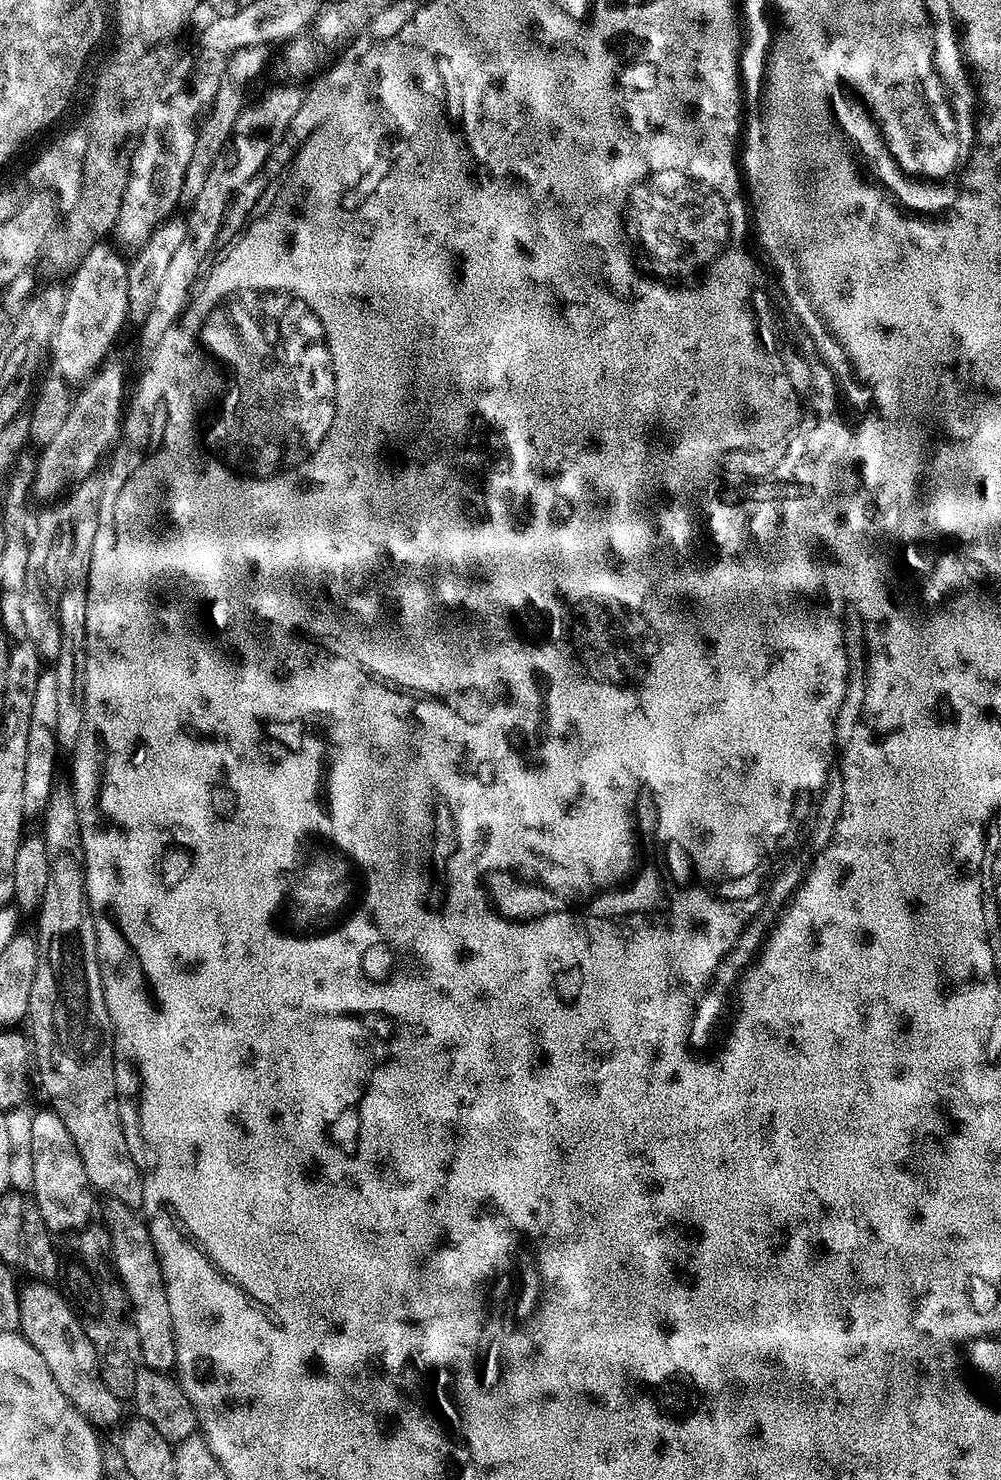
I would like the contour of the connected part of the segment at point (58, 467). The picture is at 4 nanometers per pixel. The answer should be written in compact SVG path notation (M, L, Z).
M104 366L79 389L66 422L48 445L39 449L40 461L36 464L36 477L30 483L30 492L40 500L56 500L65 495L69 486L83 482L101 463L100 455L107 453L112 442L122 432L122 411L125 407L124 372L120 368Z

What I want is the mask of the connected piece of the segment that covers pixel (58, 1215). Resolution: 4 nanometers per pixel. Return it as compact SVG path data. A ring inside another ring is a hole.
M45 1110L33 1118L32 1125L28 1128L28 1136L32 1139L33 1148L32 1192L36 1195L33 1196L34 1203L42 1214L42 1222L46 1222L46 1226L54 1234L76 1234L87 1228L93 1219L94 1189L88 1183L86 1166L82 1166L78 1146L74 1146L74 1138L70 1138L66 1122L62 1122L56 1112Z

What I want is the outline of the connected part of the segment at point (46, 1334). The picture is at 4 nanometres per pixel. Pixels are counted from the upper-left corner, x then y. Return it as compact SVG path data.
M48 1282L32 1283L36 1284L20 1288L20 1335L28 1339L38 1354L42 1354L46 1366L50 1366L50 1374L54 1374L54 1382L58 1382L58 1390L66 1394L68 1401L89 1422L96 1426L119 1425L125 1405L114 1394L110 1394L106 1382L100 1376L96 1351L86 1330L80 1325L75 1308L59 1287Z

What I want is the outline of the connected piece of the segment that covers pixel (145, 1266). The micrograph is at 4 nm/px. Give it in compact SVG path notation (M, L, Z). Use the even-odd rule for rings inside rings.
M111 1198L103 1202L105 1204L102 1223L110 1234L112 1263L116 1265L116 1272L120 1275L120 1285L128 1295L132 1321L138 1330L143 1367L171 1373L176 1366L174 1318L170 1314L170 1298L166 1298L166 1286L152 1235L143 1215L137 1209L127 1208L122 1202Z

